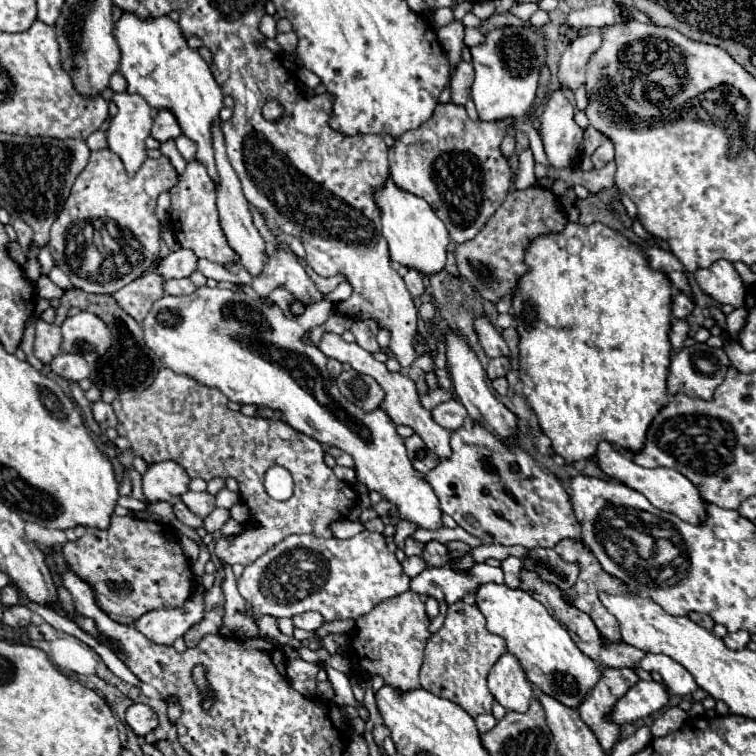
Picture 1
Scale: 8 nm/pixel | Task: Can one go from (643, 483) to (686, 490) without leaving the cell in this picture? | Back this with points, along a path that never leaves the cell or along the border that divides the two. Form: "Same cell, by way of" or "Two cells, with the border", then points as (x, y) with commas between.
Same cell, by way of (664, 489)

